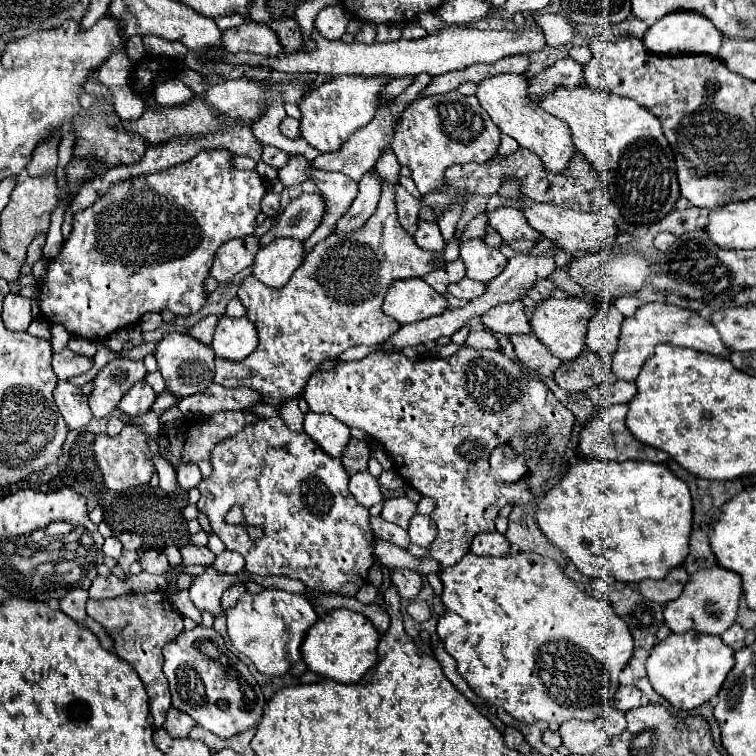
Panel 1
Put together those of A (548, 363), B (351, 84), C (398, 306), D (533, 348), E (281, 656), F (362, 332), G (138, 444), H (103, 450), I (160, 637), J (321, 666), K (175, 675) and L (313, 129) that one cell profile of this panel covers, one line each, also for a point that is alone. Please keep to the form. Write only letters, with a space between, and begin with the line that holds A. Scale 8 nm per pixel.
A D
B L
C
E
F
G H
I
J
K

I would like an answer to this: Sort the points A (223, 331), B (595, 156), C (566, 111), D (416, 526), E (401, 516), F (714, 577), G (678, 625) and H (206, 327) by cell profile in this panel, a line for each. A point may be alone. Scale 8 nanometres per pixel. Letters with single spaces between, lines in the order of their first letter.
A
B C
D
E
F G
H

